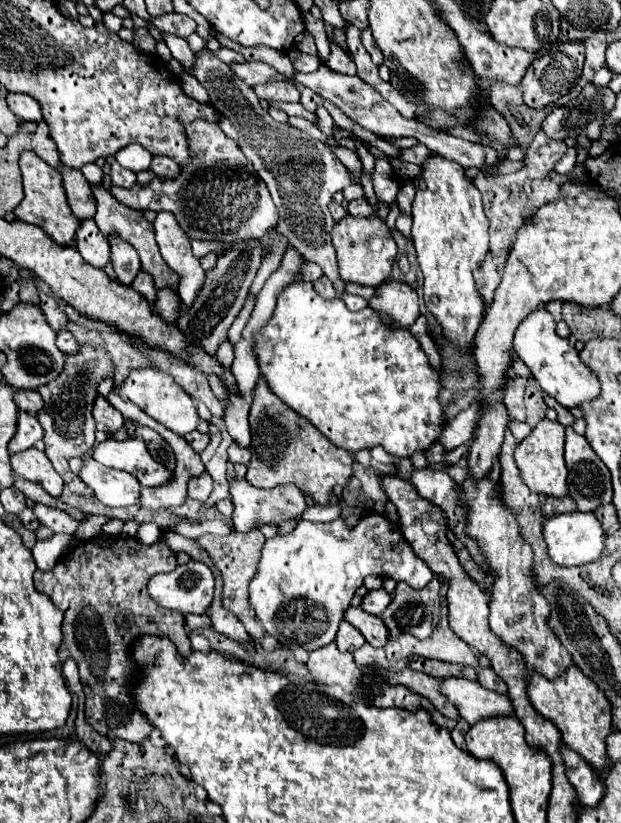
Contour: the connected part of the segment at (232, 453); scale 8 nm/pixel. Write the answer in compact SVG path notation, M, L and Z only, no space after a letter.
M231 445L231 447L229 447L229 461L231 461L231 463L249 465L251 453L249 453L249 449L243 449L243 447L239 447L239 445Z

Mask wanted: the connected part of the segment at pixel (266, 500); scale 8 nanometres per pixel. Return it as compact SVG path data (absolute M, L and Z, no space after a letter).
M237 477L231 483L231 501L235 505L235 513L233 513L233 525L237 531L247 533L251 529L259 529L261 525L277 525L285 519L297 519L301 515L301 511L305 509L305 499L303 493L295 487L295 485L281 485L275 489L259 489L253 487L251 483L247 483L245 479Z

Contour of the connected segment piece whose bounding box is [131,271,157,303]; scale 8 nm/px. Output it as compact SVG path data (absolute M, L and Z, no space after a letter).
M139 271L139 275L135 277L135 281L131 283L131 287L143 297L143 299L147 299L149 303L155 299L155 287L153 287L153 281L151 281L151 277L147 277L147 273L143 273L143 271Z

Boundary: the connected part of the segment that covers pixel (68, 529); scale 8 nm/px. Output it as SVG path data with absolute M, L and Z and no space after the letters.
M37 503L33 509L35 509L35 515L39 517L41 525L49 527L53 533L69 533L69 535L73 535L77 525L79 525L79 521L75 517L71 517L69 513L57 509L57 507L47 507L43 503Z

